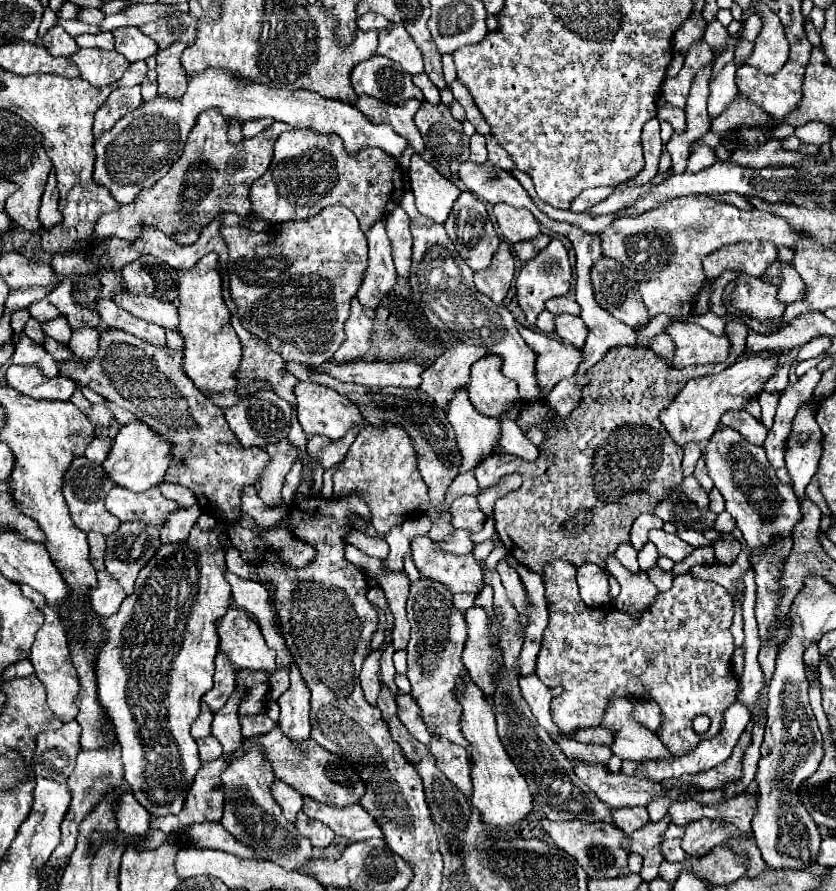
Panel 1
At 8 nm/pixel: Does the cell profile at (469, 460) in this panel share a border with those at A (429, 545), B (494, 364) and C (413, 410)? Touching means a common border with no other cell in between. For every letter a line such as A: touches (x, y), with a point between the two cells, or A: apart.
A: apart
B: touches (475, 406)
C: touches (455, 439)

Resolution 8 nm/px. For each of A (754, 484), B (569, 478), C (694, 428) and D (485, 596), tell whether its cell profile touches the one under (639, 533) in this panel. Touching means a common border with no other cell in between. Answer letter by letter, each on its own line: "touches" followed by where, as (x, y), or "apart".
A: apart
B: touches (635, 519)
C: apart
D: apart

